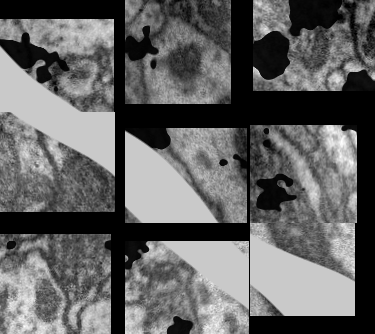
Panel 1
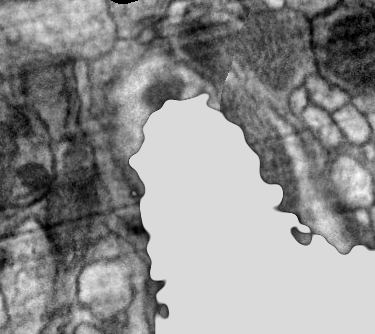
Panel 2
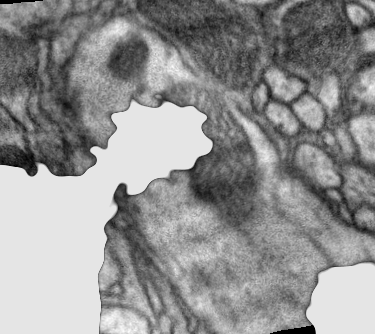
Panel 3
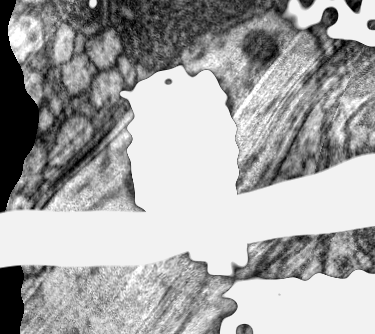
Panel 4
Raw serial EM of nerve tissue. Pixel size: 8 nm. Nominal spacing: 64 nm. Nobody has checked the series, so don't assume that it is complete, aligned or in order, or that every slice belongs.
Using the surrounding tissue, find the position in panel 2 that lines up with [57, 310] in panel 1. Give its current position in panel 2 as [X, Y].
[55, 273]

